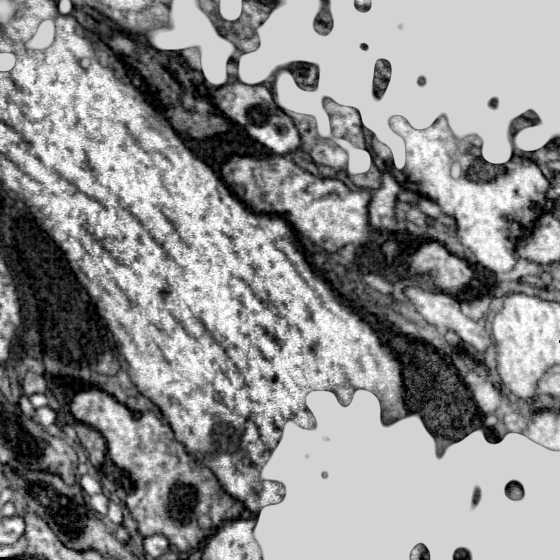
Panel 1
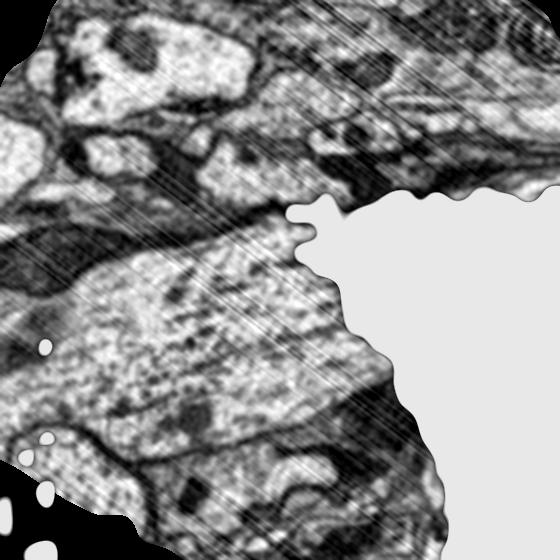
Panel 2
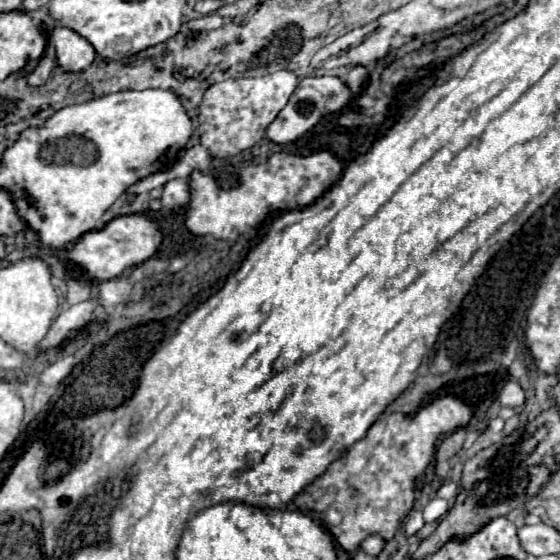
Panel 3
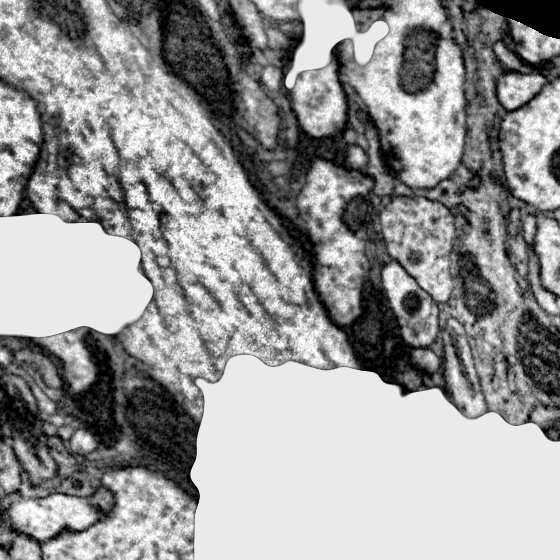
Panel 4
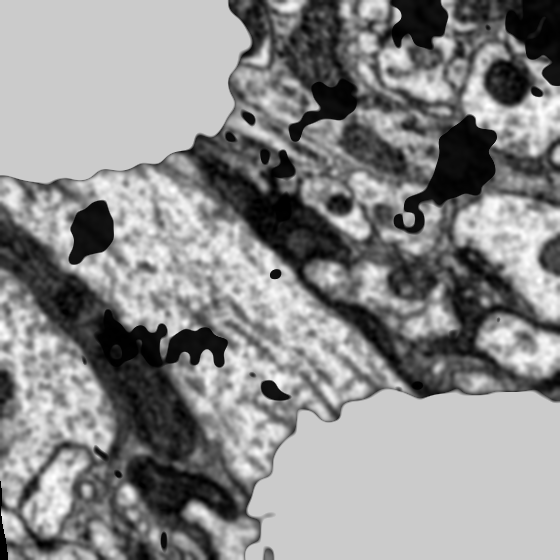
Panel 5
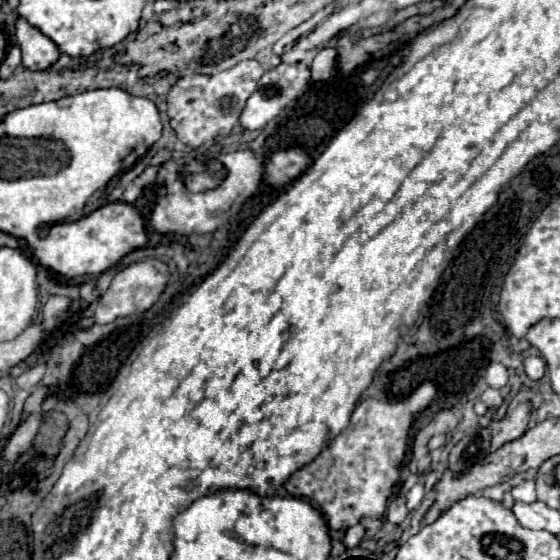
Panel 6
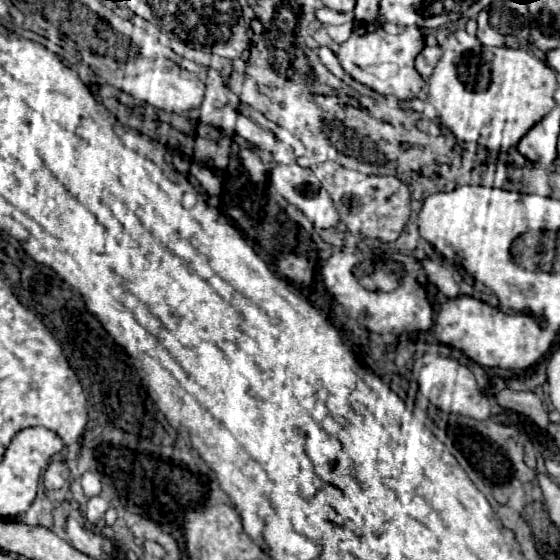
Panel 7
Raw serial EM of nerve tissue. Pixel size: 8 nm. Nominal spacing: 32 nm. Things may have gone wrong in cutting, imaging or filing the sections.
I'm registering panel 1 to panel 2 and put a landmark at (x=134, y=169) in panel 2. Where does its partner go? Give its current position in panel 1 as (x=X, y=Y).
(x=419, y=269)

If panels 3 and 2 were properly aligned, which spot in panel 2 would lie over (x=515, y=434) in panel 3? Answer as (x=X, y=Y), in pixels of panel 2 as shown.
(x=363, y=523)

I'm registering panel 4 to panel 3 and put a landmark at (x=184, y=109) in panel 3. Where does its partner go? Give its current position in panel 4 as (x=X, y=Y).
(x=435, y=185)

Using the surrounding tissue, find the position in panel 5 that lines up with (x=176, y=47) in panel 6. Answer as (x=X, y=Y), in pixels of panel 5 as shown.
(x=432, y=155)

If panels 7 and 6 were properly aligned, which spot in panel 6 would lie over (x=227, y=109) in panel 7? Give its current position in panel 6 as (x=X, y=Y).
(x=347, y=5)

